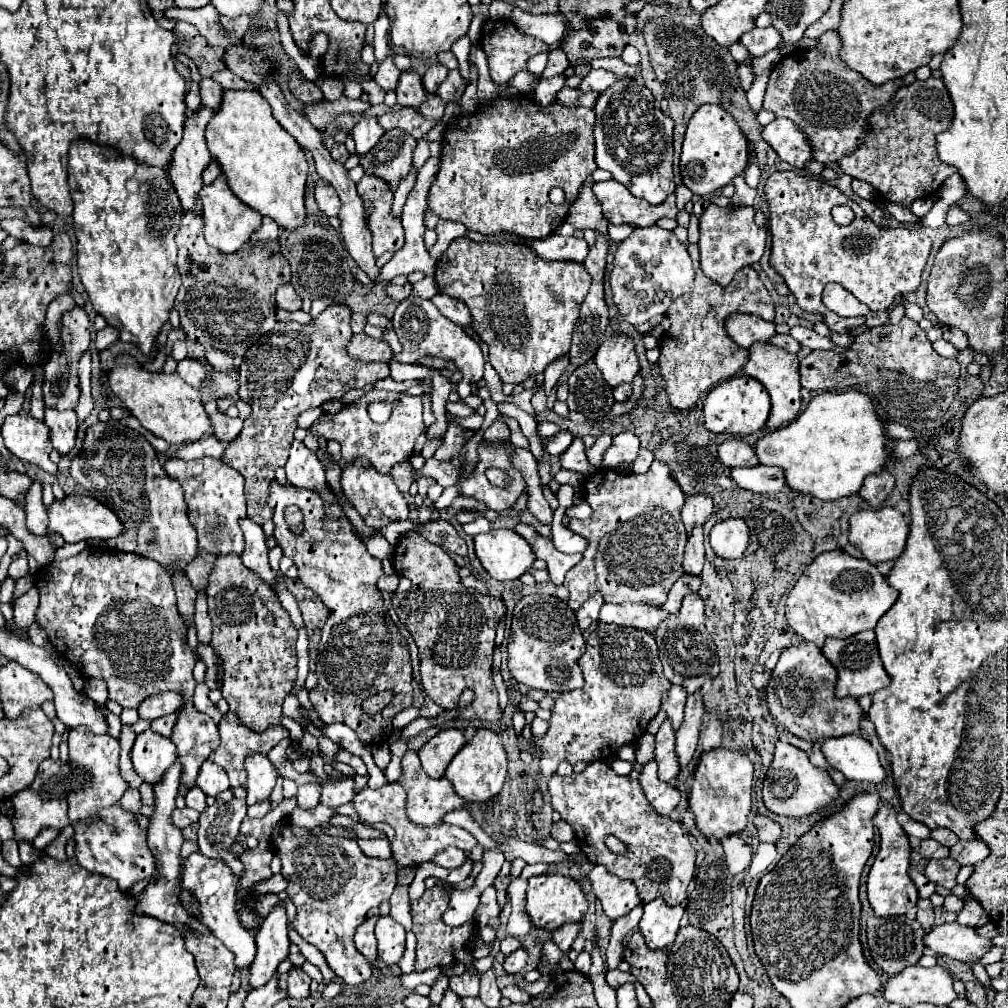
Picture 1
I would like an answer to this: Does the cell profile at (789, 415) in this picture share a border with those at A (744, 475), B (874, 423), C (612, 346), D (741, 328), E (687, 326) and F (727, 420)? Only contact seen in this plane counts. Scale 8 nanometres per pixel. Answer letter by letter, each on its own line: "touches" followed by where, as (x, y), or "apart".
A: apart
B: touches (784, 425)
C: apart
D: touches (756, 342)
E: touches (746, 360)
F: touches (768, 395)

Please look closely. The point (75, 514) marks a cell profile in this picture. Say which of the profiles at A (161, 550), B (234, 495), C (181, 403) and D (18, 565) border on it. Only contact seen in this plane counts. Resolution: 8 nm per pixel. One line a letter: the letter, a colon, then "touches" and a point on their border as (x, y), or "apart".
A: touches (108, 509)
B: apart
C: apart
D: apart

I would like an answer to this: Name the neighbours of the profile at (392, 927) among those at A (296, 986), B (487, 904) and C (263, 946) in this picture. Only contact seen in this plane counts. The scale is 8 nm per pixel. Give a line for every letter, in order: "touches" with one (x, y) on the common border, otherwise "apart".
A: apart
B: apart
C: apart

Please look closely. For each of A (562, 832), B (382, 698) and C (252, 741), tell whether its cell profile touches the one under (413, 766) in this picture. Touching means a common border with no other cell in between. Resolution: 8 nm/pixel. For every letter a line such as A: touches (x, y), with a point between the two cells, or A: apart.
A: apart
B: apart
C: apart

